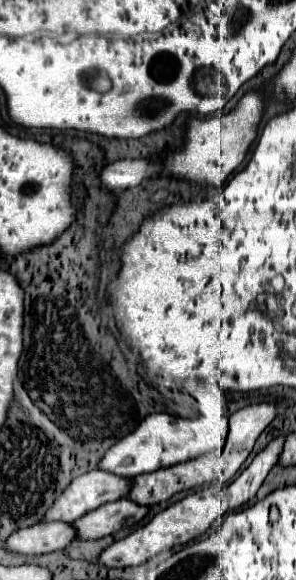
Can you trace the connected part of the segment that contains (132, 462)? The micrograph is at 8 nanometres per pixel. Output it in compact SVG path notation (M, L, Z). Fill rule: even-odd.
M152 413L144 417L144 421L126 437L122 437L116 445L112 445L98 463L98 469L108 473L116 473L118 477L136 477L142 473L152 473L180 461L188 461L200 457L208 451L222 449L228 435L228 417L220 423L206 423L204 419L180 419L168 413Z

